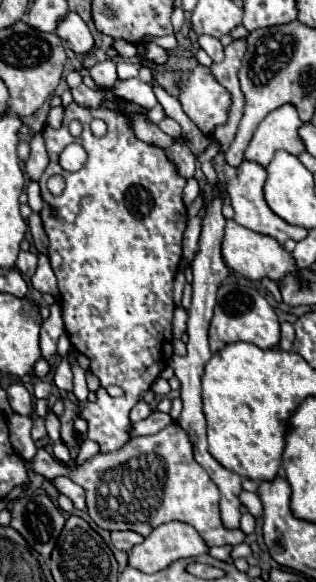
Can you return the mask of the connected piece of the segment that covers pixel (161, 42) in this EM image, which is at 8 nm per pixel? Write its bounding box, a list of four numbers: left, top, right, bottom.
[143,34,177,50]

